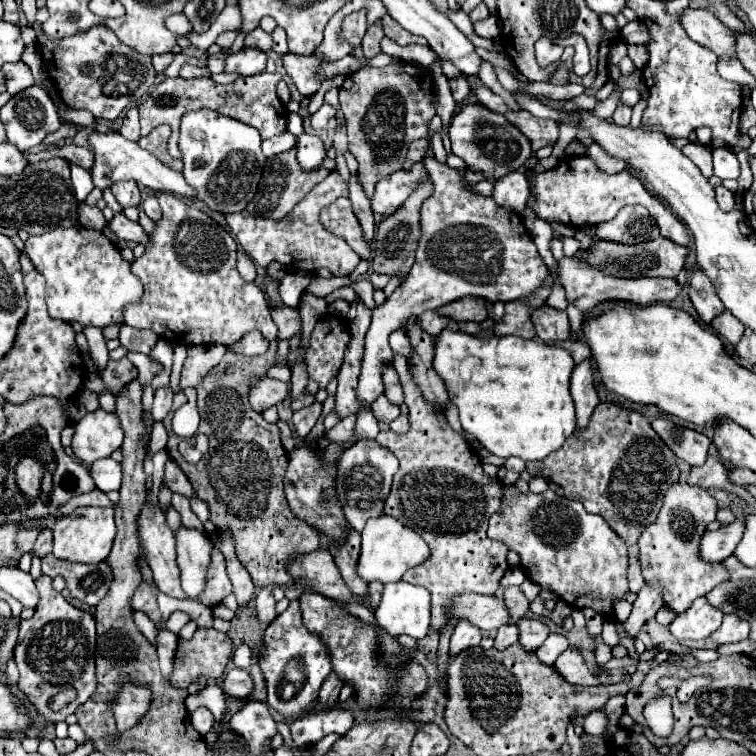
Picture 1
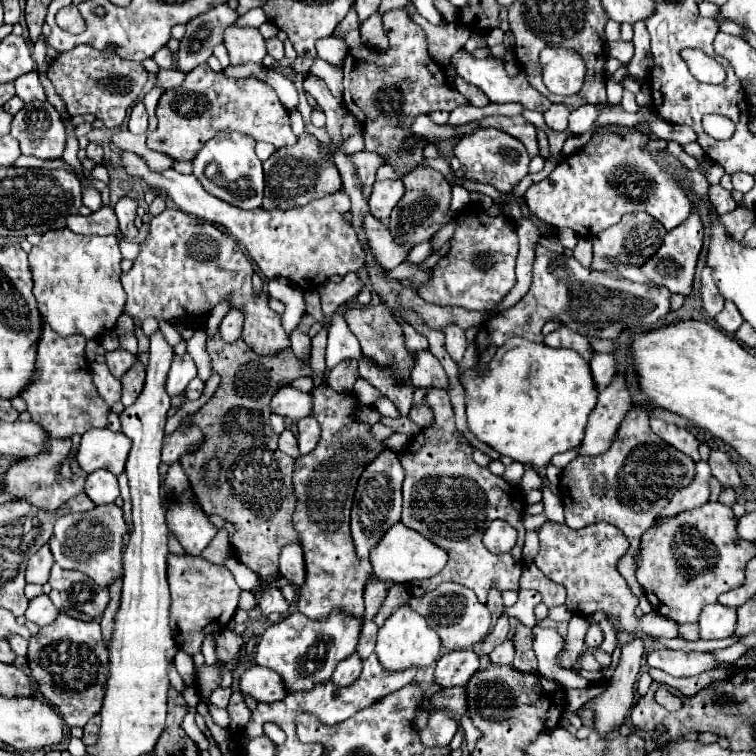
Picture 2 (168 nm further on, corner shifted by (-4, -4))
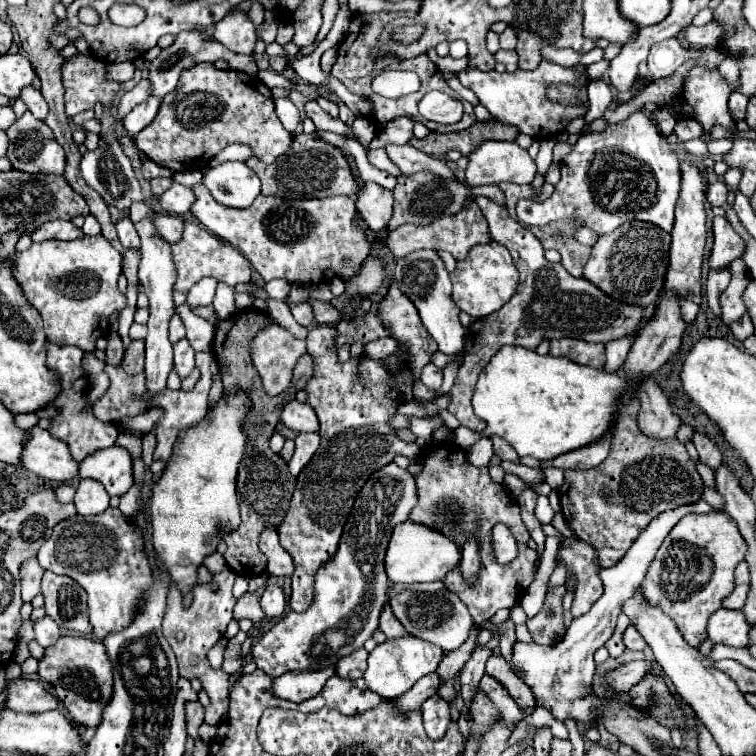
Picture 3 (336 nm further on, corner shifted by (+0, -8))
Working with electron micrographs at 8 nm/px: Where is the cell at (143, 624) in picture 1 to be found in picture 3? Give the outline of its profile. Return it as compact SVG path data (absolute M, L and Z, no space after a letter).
M187 702L185 704L185 716L187 716L187 732L191 738L197 736L197 728L203 724L203 706L201 702Z

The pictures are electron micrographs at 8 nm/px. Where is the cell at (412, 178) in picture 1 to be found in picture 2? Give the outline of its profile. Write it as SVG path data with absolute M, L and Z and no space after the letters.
M377 180L373 184L373 192L369 196L371 214L377 220L389 218L391 210L401 200L403 192L405 192L405 188L403 188L403 182L401 180Z

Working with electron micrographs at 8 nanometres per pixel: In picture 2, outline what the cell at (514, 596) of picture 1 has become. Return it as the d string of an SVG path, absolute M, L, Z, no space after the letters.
M503 614L503 616L497 618L493 630L485 636L485 640L483 640L483 644L481 644L481 648L479 648L477 654L479 654L479 656L487 656L487 654L491 654L495 646L499 646L501 642L507 640L507 632L509 632L509 618Z

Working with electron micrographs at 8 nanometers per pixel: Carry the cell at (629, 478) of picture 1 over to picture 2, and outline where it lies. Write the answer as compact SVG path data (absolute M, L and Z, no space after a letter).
M631 408L617 432L613 446L599 456L579 456L563 468L559 494L565 506L565 522L569 528L585 528L595 522L617 526L629 540L629 552L621 556L617 568L629 582L635 596L643 596L641 584L635 580L633 556L641 536L653 526L657 514L669 504L675 490L693 482L695 464L689 456L669 446L649 430L649 416L641 408Z

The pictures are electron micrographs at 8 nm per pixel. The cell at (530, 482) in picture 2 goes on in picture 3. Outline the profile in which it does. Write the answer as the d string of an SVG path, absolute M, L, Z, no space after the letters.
M537 496L537 506L535 506L535 514L537 514L537 518L543 522L543 524L549 524L551 522L551 518L553 518L553 508L549 506L549 498L547 496Z

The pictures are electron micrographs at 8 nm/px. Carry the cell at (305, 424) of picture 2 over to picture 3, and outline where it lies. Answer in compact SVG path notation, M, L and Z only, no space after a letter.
M301 432L297 438L295 438L295 454L293 458L289 460L289 472L293 476L297 476L303 466L311 460L311 456L317 452L319 448L319 434L317 432Z

